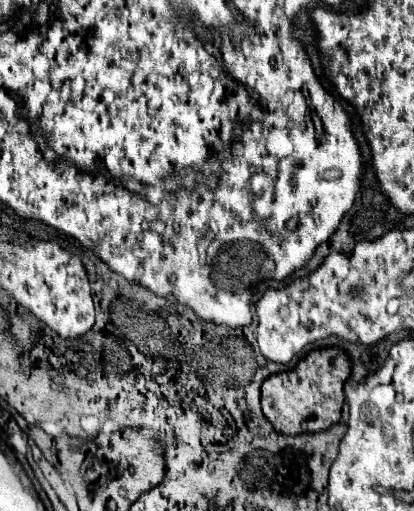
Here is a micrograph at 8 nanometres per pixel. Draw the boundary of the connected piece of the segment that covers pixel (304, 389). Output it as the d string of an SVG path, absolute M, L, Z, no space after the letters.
M330 346L312 350L304 360L296 364L294 370L272 374L262 384L264 414L282 434L294 436L302 432L328 430L340 420L340 410L344 404L344 384L348 382L350 374L350 358L342 348Z

